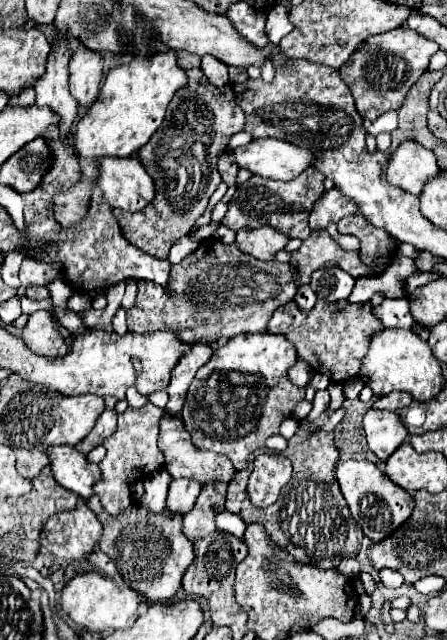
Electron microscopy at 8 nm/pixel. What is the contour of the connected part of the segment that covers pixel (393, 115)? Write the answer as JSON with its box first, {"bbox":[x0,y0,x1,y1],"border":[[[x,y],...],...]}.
{"bbox":[367,112,397,136],"border":[[[385,112],[385,114],[381,114],[375,122],[371,122],[371,126],[367,128],[367,132],[371,134],[371,136],[377,136],[377,134],[381,134],[381,132],[393,132],[397,128],[397,112]]]}

